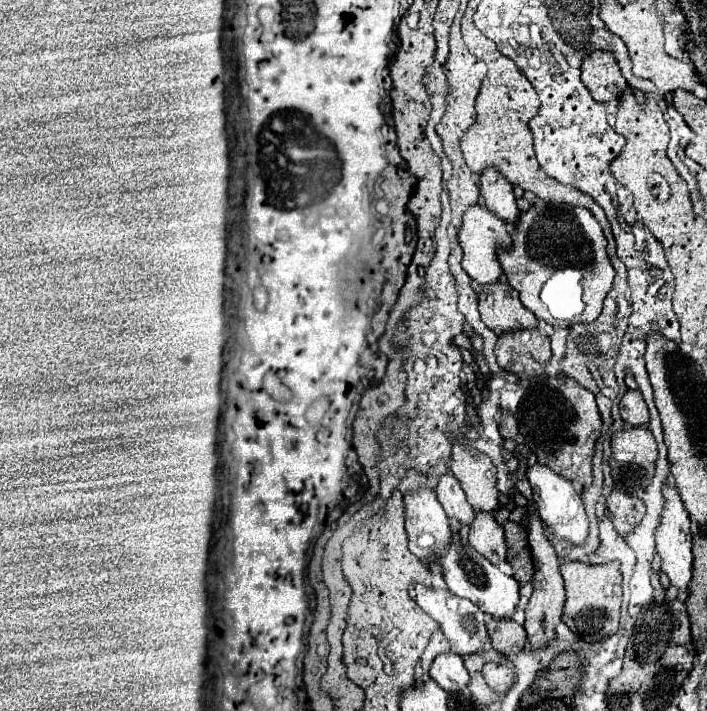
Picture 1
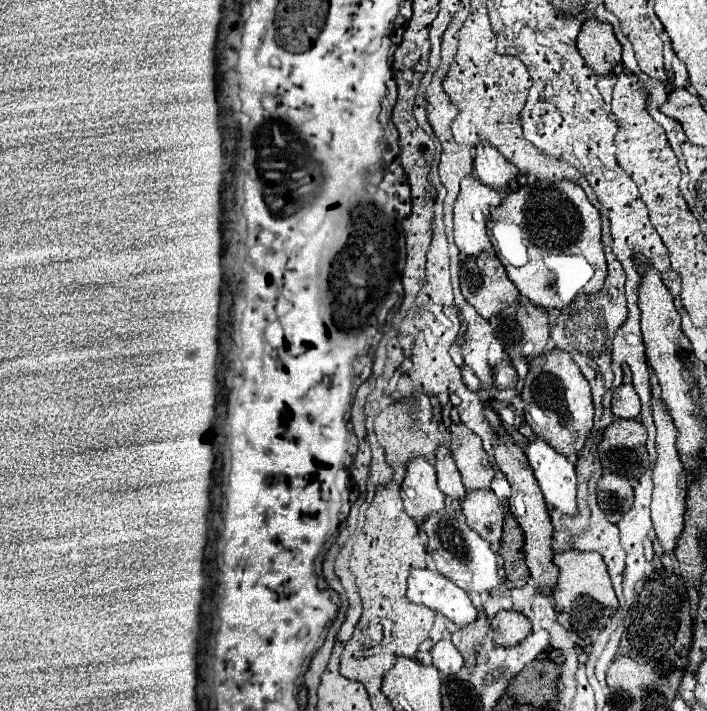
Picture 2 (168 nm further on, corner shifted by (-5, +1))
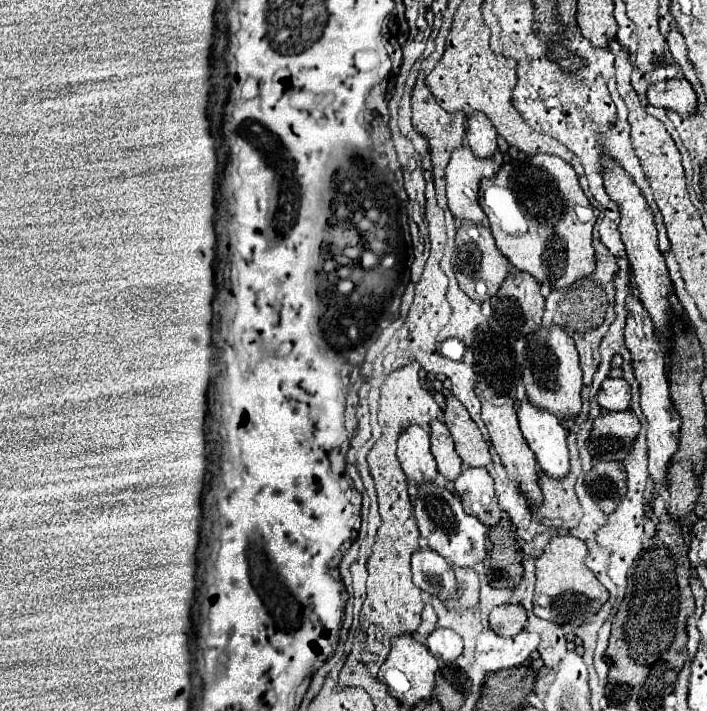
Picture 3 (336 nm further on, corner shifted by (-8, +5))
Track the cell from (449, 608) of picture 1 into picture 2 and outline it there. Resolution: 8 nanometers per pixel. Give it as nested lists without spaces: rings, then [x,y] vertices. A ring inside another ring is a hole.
[[[413,568],[407,578],[407,596],[411,602],[447,616],[457,626],[467,626],[477,618],[477,610],[467,592],[437,570]]]

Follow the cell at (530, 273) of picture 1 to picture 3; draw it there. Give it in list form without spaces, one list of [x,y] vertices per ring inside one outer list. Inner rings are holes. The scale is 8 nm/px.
[[[540,154],[528,158],[522,164],[520,162],[510,162],[510,164],[502,166],[498,176],[494,178],[494,184],[504,186],[514,194],[514,198],[518,200],[518,204],[520,204],[524,216],[526,216],[526,222],[528,222],[528,234],[512,238],[508,248],[500,250],[516,270],[520,270],[520,272],[524,270],[530,276],[534,276],[534,280],[538,284],[550,284],[552,288],[564,288],[564,286],[574,284],[576,280],[594,272],[594,268],[596,268],[596,252],[592,248],[594,218],[584,224],[576,216],[576,206],[586,206],[588,208],[590,202],[584,196],[584,192],[580,188],[580,182],[578,182],[578,176],[568,162],[564,162],[558,156],[540,156]]]

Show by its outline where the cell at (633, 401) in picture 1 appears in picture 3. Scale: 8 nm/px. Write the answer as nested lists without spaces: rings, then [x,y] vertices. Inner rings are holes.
[[[608,378],[604,380],[598,392],[598,404],[604,410],[628,410],[632,392],[624,378]]]

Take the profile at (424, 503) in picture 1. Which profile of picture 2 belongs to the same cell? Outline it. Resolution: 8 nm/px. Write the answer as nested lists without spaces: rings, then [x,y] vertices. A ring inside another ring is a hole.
[[[423,456],[409,460],[407,474],[401,484],[401,498],[405,510],[417,524],[423,524],[425,516],[443,510],[445,496],[437,486],[435,468]]]

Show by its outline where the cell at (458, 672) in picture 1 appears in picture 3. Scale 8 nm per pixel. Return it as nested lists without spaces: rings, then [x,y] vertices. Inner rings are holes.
[[[436,628],[426,638],[426,646],[440,662],[454,662],[462,654],[462,638],[448,628]]]

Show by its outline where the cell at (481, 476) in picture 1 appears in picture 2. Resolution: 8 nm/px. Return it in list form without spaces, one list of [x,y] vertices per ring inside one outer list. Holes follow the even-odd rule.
[[[461,422],[451,424],[449,434],[451,434],[451,454],[453,460],[457,462],[465,488],[471,490],[489,488],[495,470],[487,460],[487,454],[481,446],[481,438]]]

